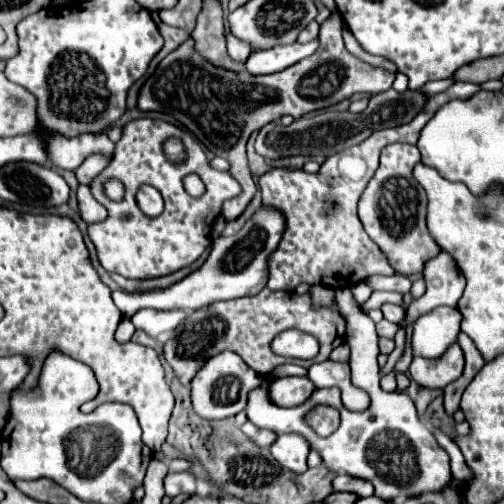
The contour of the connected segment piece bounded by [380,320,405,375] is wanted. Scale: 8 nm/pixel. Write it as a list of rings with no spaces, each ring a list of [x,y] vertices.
[[[404,320],[401,322],[401,327],[399,327],[398,332],[394,337],[395,341],[395,349],[390,355],[388,356],[388,360],[384,367],[380,370],[381,375],[386,375],[394,368],[396,361],[402,356],[402,353],[405,349],[405,324]]]

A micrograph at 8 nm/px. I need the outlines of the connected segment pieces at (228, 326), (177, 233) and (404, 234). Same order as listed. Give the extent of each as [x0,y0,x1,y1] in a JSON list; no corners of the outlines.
[[164,289,344,385],[88,119,242,279],[358,143,442,275]]

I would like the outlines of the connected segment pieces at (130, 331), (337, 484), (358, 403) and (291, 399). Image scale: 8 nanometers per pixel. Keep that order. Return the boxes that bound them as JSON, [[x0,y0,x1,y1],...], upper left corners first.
[[116,319,136,343],[334,475,374,497],[341,384,370,411],[270,377,316,407]]

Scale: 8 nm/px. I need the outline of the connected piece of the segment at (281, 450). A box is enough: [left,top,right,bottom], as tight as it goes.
[270,433,310,473]

